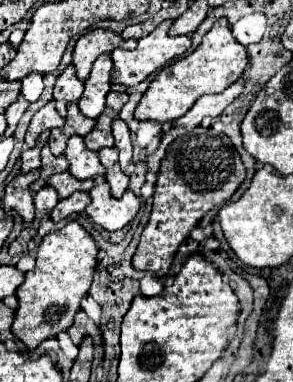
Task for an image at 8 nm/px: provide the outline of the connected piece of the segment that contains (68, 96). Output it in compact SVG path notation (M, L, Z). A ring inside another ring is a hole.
M70 64L56 80L56 86L54 86L54 102L56 102L56 110L66 116L66 104L68 102L78 102L80 96L82 96L82 90L84 90L84 82L80 82L76 78L76 70L74 66Z

